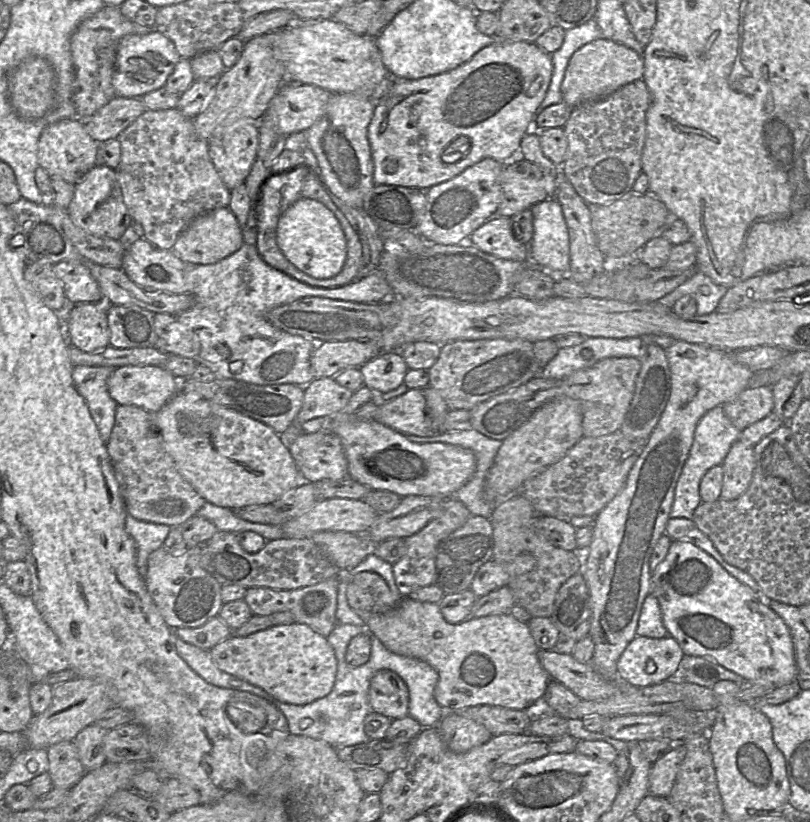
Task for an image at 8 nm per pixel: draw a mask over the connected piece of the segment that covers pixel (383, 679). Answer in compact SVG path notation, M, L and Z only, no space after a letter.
M380 670L372 677L368 700L371 711L382 714L391 720L408 715L408 687L403 679L391 670Z

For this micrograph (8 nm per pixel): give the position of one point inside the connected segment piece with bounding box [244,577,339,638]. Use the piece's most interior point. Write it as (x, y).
(315, 605)

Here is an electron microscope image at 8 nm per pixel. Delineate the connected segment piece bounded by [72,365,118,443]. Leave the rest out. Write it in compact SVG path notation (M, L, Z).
M75 366L72 379L76 390L88 400L88 407L101 439L107 443L110 438L118 404L111 398L107 380L115 371L112 366Z

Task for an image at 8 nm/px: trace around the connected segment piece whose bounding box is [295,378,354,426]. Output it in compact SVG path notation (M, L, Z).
M317 378L304 386L304 401L295 423L332 417L349 402L354 392L339 385L334 378Z

